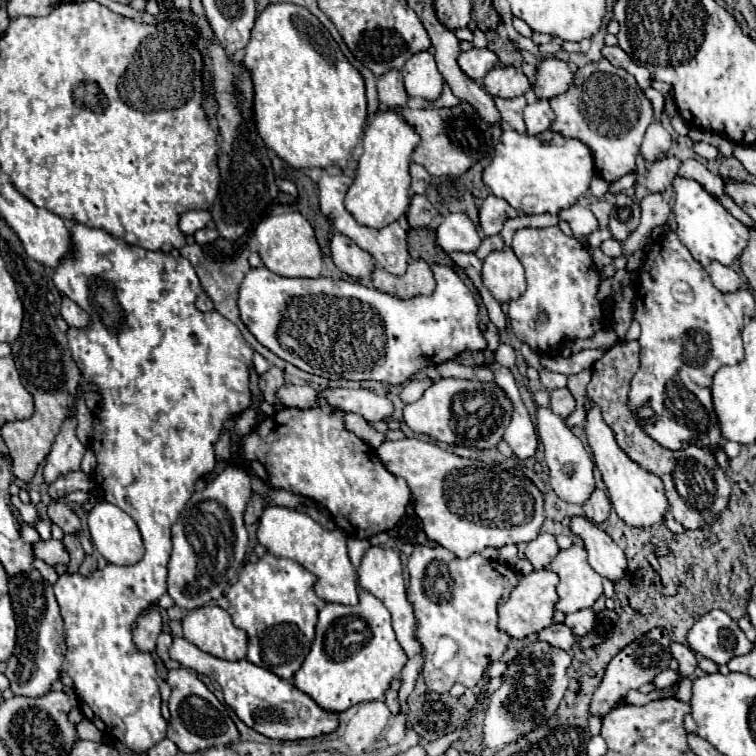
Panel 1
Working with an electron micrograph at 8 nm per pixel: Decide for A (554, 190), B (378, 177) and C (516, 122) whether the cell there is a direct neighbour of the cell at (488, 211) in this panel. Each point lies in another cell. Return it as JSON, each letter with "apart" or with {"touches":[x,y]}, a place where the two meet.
{"A":{"touches":[505,202]},"B":"apart","C":"apart"}

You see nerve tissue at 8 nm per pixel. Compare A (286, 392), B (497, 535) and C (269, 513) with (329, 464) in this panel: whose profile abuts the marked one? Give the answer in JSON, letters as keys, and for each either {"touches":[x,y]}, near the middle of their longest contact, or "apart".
{"A":{"touches":[301,407]},"B":{"touches":[395,474]},"C":{"touches":[342,531]}}

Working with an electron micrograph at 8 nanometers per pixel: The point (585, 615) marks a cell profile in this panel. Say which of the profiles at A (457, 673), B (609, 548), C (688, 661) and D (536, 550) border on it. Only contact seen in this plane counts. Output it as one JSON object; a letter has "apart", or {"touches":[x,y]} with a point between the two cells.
{"A":"apart","B":"apart","C":"apart","D":"apart"}

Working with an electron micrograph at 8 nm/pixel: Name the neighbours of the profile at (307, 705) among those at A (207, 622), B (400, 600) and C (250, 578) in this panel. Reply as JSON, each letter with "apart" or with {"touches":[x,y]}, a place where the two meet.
{"A":{"touches":[211,654]},"B":"apart","C":{"touches":[267,669]}}

